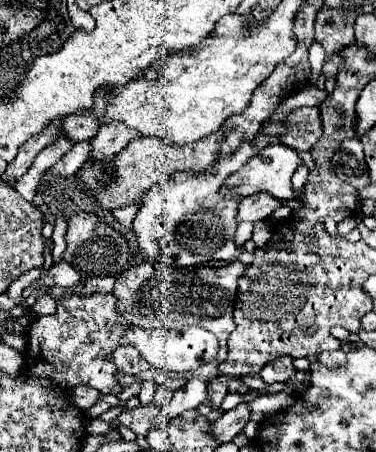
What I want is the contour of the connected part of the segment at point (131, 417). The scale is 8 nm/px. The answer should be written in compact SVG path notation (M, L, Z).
M136 406L132 410L122 412L110 426L118 426L124 424L126 428L130 428L134 434L146 434L152 428L152 418L156 418L156 414L160 414L160 408L152 408L150 406Z

